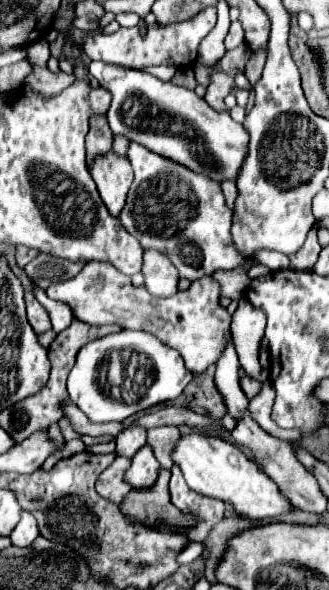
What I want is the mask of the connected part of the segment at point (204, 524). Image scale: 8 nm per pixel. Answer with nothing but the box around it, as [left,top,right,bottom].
[170,466,224,542]

